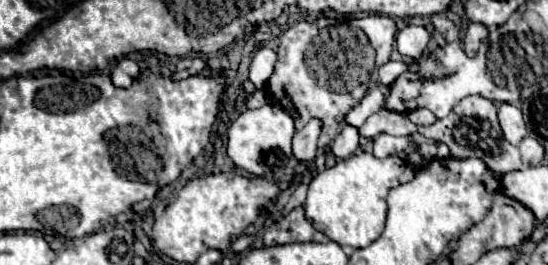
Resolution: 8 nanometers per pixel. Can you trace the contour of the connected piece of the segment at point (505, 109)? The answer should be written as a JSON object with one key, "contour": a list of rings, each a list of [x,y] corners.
{"contour":[[[501,103],[499,105],[499,123],[501,123],[505,139],[511,145],[519,145],[521,139],[527,135],[521,109],[515,107],[515,105],[511,105],[511,103]]]}

